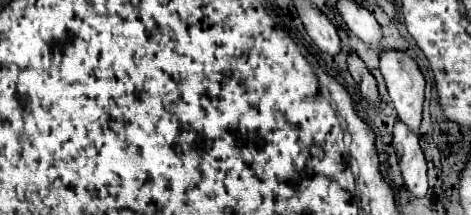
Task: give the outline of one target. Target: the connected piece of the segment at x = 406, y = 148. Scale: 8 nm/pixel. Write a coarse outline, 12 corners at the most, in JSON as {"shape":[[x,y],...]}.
{"shape":[[400,120],[392,146],[400,158],[404,186],[424,198],[426,160],[418,136]]}

